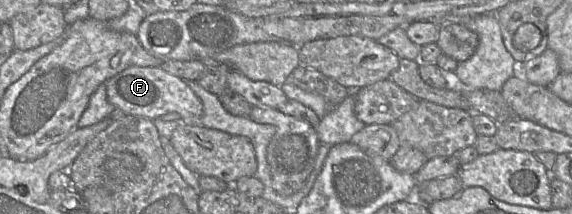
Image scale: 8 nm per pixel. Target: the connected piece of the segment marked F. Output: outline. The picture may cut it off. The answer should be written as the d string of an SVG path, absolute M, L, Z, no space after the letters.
M131 66L106 82L108 101L123 115L154 120L167 113L178 113L188 125L200 123L203 105L186 81L160 67Z

